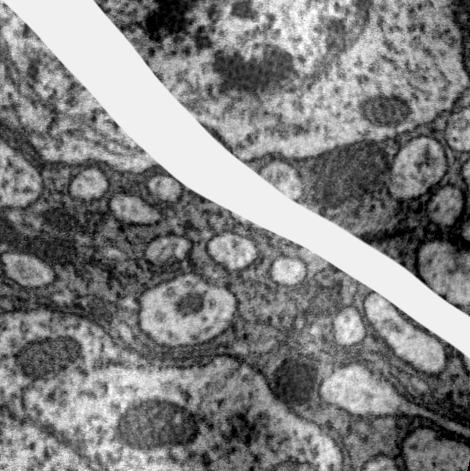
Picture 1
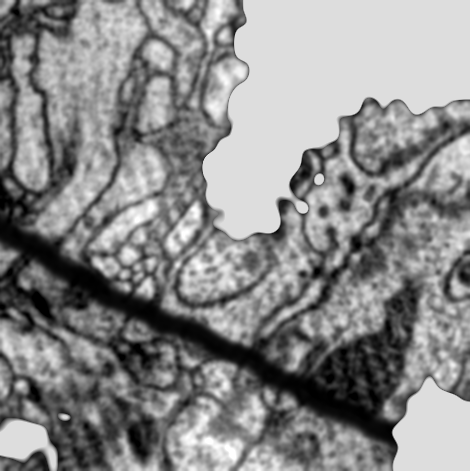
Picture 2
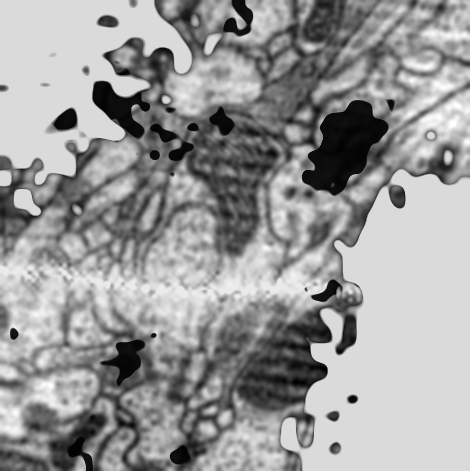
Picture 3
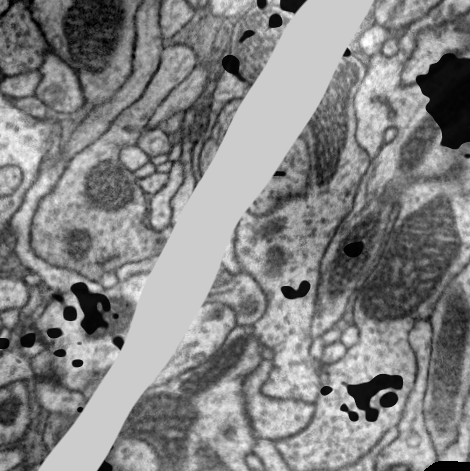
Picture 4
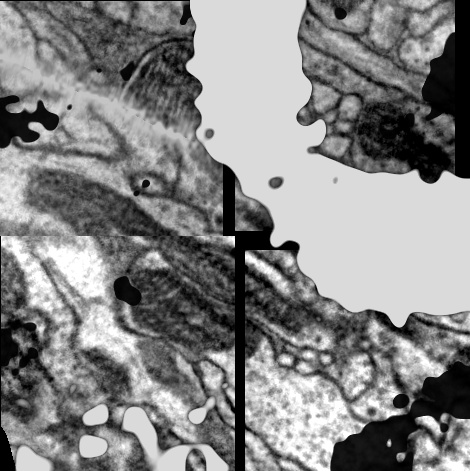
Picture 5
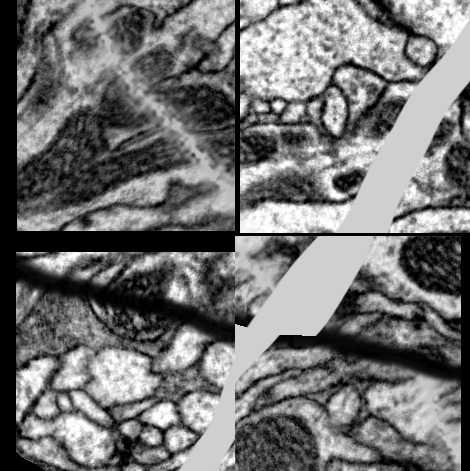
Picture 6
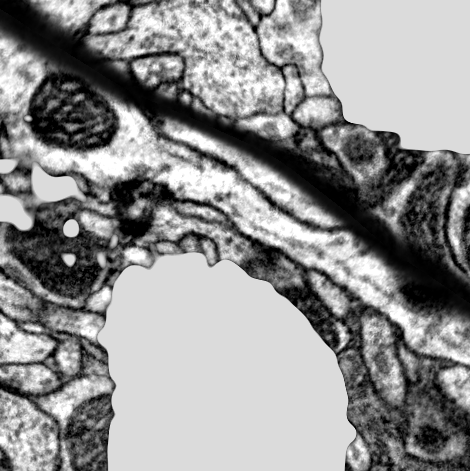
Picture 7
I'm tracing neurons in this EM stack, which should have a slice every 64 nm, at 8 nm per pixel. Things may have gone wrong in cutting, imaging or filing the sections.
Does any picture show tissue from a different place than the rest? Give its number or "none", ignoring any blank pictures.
1

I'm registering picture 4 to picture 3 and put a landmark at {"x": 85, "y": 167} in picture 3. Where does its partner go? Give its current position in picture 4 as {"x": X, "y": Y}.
{"x": 142, "y": 87}

